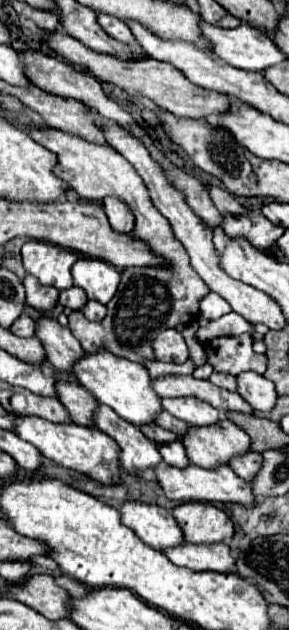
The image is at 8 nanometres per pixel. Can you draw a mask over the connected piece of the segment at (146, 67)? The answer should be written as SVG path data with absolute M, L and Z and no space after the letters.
M57 32L51 34L51 38L47 40L49 48L53 52L57 52L61 58L73 62L73 64L83 64L87 66L95 78L115 84L123 90L133 88L139 94L147 96L149 100L153 100L159 108L175 114L175 116L189 116L189 118L219 118L223 116L223 112L227 112L227 108L231 108L231 98L223 96L219 92L211 92L205 88L199 88L195 84L191 84L183 72L179 72L175 66L167 64L167 62L159 62L155 58L141 58L141 60L119 60L115 56L109 54L99 54L89 50L87 46L83 46L79 40L71 38L71 36L61 36Z

